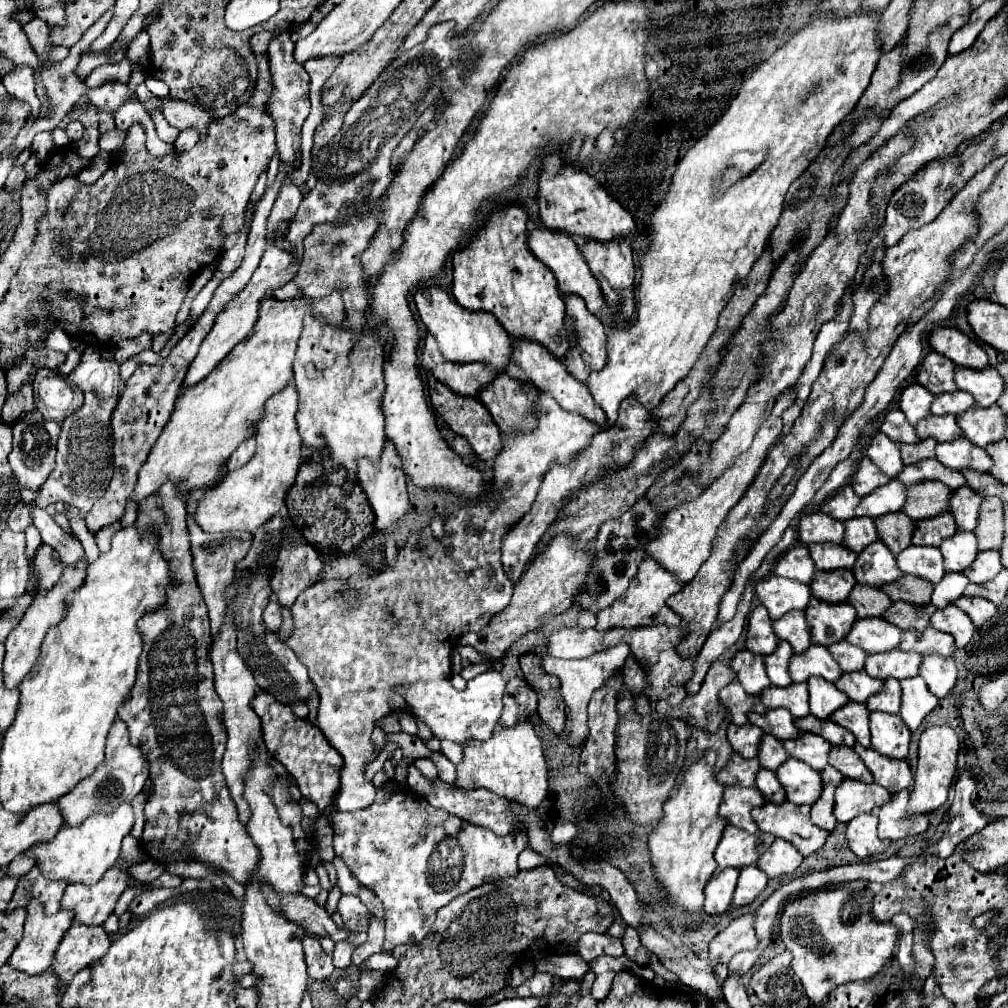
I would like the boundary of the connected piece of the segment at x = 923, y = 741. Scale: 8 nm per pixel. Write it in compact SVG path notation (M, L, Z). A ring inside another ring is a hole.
M930 727L920 735L920 749L918 749L918 769L914 775L914 789L908 803L908 813L932 813L938 809L946 797L950 783L956 775L956 757L958 757L960 741L950 727Z

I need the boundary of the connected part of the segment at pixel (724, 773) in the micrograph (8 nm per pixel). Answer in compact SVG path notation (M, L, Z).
M734 753L732 759L728 761L728 765L718 773L718 781L724 785L752 787L758 771L760 771L758 759L744 759L742 755Z

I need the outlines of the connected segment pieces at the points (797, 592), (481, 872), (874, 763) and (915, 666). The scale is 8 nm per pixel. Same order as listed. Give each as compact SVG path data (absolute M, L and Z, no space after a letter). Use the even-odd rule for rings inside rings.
M770 575L770 579L762 579L756 585L756 595L760 603L768 609L772 619L780 619L784 613L792 611L788 607L808 607L812 599L812 591L808 585L776 575Z
M394 791L384 801L332 817L334 851L366 889L374 891L386 911L384 951L402 943L420 943L436 911L454 897L486 883L518 873L516 859L528 847L526 829L504 837L432 807L412 791Z
M858 743L854 745L854 751L868 765L868 769L874 775L874 781L882 785L884 789L888 789L890 793L896 793L912 785L912 771L904 759L892 759L892 757L878 755L874 749L864 749Z
M896 649L890 653L868 655L864 671L872 677L902 681L908 677L916 677L920 673L920 663L922 663L922 655L904 653L904 651Z

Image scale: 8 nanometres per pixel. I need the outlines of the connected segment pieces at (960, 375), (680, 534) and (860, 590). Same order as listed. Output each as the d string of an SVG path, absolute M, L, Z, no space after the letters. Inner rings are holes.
M956 367L956 385L958 389L972 393L978 407L992 407L1004 393L1004 379L992 367L982 371Z
M794 387L782 391L776 399L776 405L768 417L768 421L758 429L754 443L750 445L748 451L744 451L742 455L736 457L734 465L724 469L724 473L702 491L702 495L690 503L680 503L676 509L672 509L670 513L666 513L664 523L662 523L662 531L660 535L650 541L646 545L646 553L652 555L664 569L672 571L680 583L688 583L700 569L700 565L710 557L712 553L712 541L716 539L716 533L720 529L720 525L726 521L728 511L742 499L744 491L750 487L752 479L756 477L756 471L760 471L766 453L770 451L770 447L776 443L776 439L782 433L782 413L796 401L796 391Z
M856 585L848 597L848 603L856 609L858 617L882 617L884 611L892 605L882 589L868 585Z

